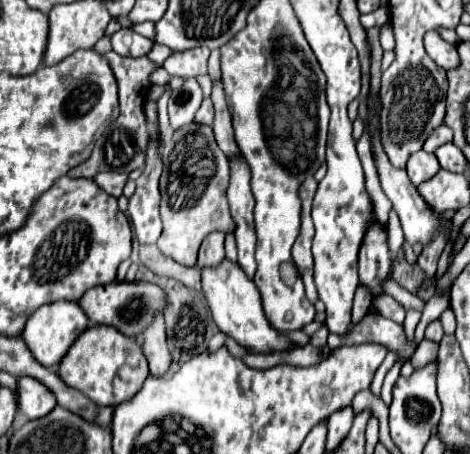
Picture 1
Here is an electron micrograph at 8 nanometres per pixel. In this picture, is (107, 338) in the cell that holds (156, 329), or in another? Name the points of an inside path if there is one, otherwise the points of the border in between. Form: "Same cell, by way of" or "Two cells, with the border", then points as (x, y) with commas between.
Two cells, with the border (139, 339), (141, 348), (143, 349), (145, 356), (147, 357), (147, 362), (150, 368), (150, 377)

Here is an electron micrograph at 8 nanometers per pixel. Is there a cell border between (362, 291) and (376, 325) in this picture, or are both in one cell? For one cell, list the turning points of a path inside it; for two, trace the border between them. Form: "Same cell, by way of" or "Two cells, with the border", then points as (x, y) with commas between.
Two cells, with the border (346, 332), (349, 332), (371, 310)

